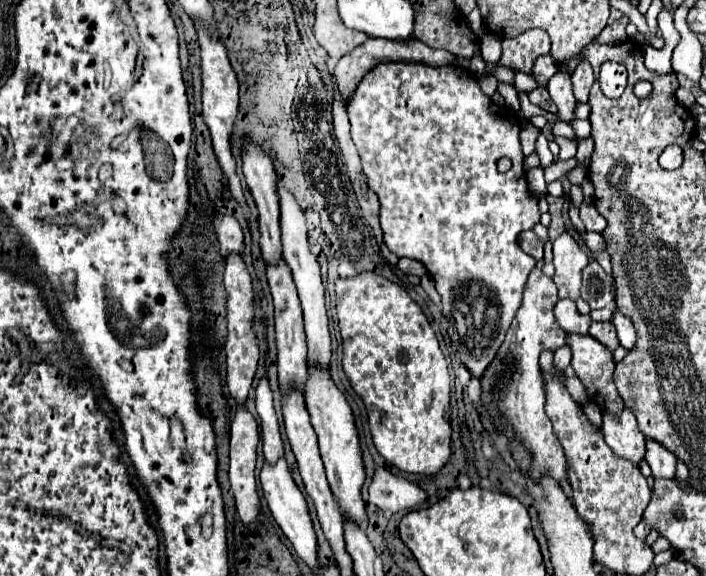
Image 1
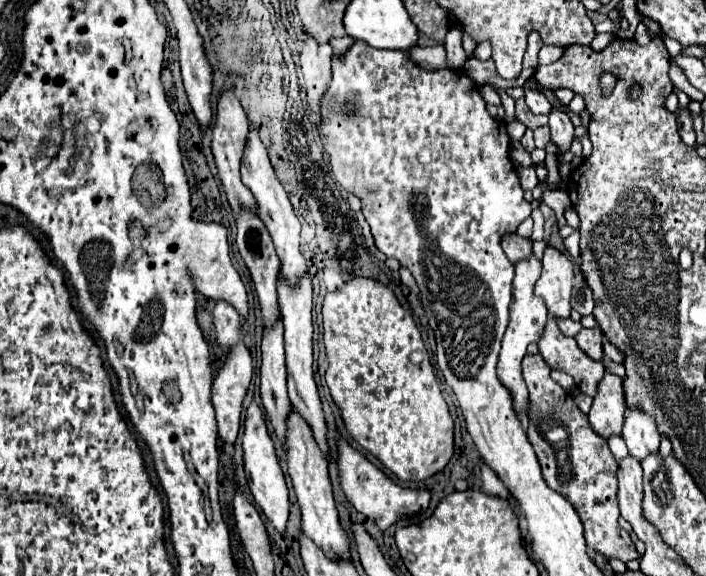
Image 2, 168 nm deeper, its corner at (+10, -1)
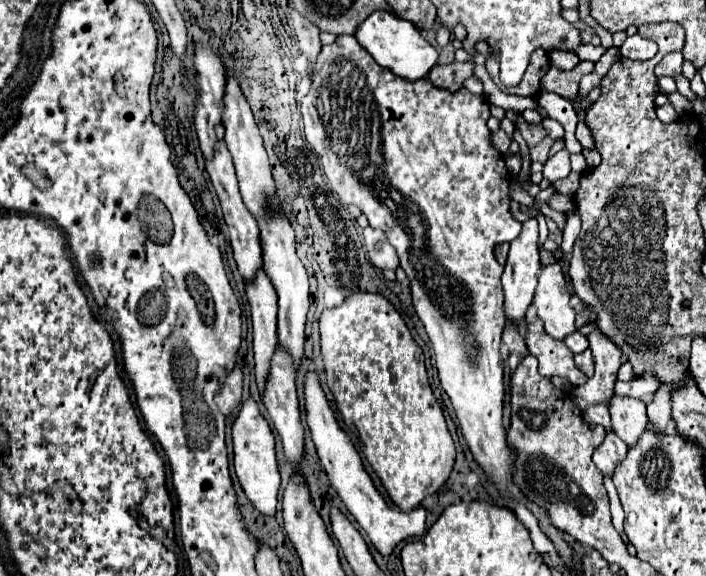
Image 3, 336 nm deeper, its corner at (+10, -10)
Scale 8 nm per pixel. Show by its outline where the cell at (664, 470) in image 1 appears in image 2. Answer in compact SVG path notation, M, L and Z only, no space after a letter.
M639 409L625 411L623 439L629 447L629 455L633 455L633 459L637 459L637 461L645 459L647 455L657 453L659 443L661 443L661 437L657 433L653 419Z

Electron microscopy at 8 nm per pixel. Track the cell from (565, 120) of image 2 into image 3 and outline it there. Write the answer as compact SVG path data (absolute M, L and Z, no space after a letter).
M559 150L559 152L557 152L553 158L549 158L549 162L545 164L543 176L545 176L549 182L557 182L557 180L567 178L569 172L571 172L569 152L567 152L567 150Z

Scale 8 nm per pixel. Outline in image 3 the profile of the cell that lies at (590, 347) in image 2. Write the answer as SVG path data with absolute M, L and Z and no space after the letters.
M589 350L577 354L577 356L575 356L575 364L577 364L577 368L579 368L585 376L593 376L593 356L591 356Z

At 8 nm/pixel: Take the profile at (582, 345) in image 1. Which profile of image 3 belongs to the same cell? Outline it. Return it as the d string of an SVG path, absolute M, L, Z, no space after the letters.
M541 320L527 324L525 344L529 354L539 360L541 376L565 376L573 386L581 386L587 382L587 376L579 372L579 368L575 368L571 350L565 346L565 342L545 334Z

